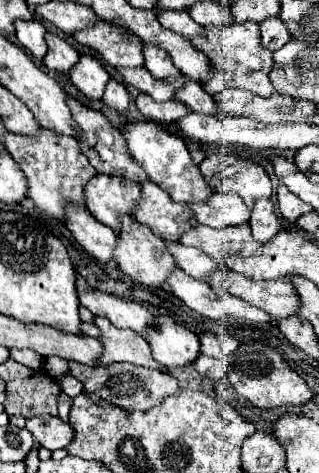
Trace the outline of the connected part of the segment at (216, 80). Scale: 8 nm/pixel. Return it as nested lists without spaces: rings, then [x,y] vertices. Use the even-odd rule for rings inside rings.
[[[234,22],[230,26],[208,26],[202,36],[190,40],[200,52],[204,52],[210,62],[216,66],[214,78],[210,82],[204,82],[204,90],[212,96],[220,94],[224,88],[234,86],[242,90],[250,90],[258,96],[276,94],[276,90],[270,84],[270,70],[272,70],[272,52],[262,46],[260,40],[260,26],[256,22]]]

